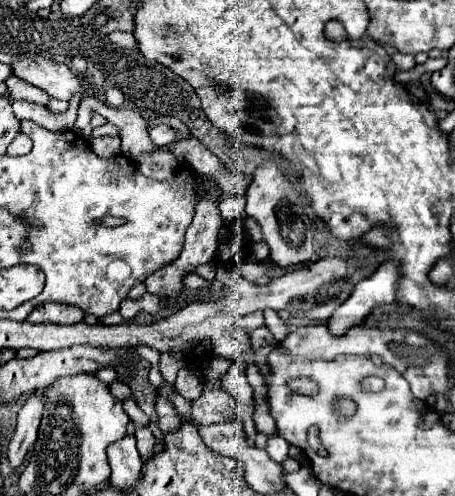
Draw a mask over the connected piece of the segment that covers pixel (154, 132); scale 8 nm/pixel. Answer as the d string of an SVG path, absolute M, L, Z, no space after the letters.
M160 124L160 126L156 126L156 128L150 130L150 140L156 146L160 146L160 148L166 146L166 144L170 144L170 142L174 142L176 136L178 136L178 130L174 130L174 128L166 126L166 124Z

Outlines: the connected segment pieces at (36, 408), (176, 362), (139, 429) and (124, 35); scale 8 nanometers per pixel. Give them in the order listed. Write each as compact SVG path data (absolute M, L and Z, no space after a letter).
M36 390L26 400L26 404L20 408L16 432L8 446L8 462L12 468L20 466L28 448L36 442L36 432L38 432L44 408L46 408L46 392L44 390Z
M160 354L160 372L164 376L166 382L174 384L176 380L176 372L182 366L182 356L174 356L174 354Z
M136 424L136 432L134 432L136 440L138 440L138 452L142 458L150 458L154 454L154 446L156 446L156 438L154 434L148 430L148 426L138 426Z
M114 32L108 36L108 40L120 48L136 48L136 40L132 32Z

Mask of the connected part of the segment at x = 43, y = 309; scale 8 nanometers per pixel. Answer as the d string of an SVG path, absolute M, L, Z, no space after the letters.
M42 304L30 312L28 322L54 322L54 324L78 324L84 320L84 312L78 308L62 308L62 304Z

